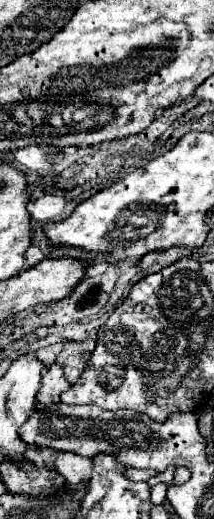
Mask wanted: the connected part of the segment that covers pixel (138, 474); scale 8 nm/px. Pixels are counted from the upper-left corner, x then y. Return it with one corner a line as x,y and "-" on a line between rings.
125,469
123,475
131,481
147,481
149,477
155,475
155,471
151,471
151,469

